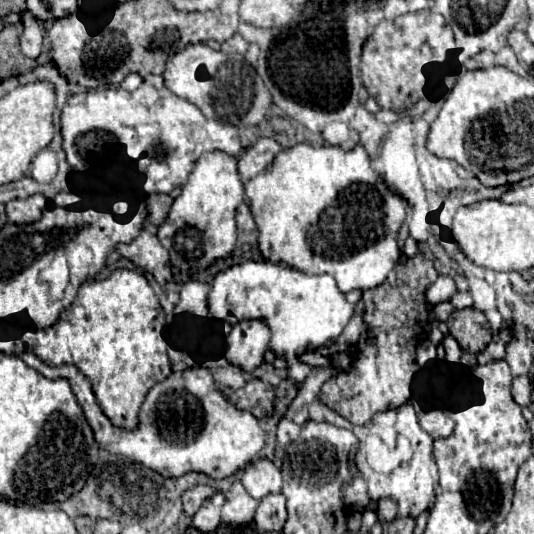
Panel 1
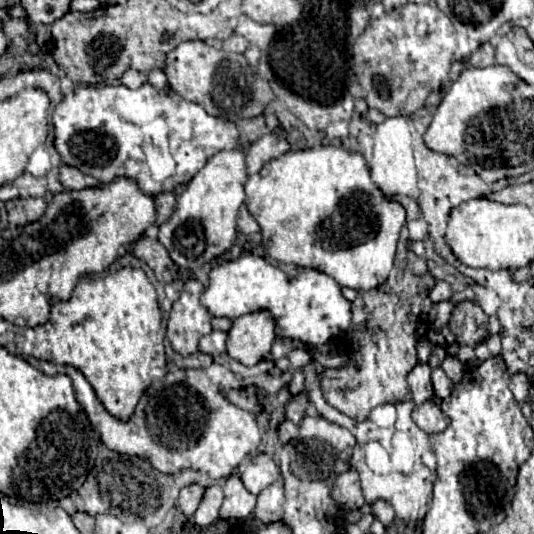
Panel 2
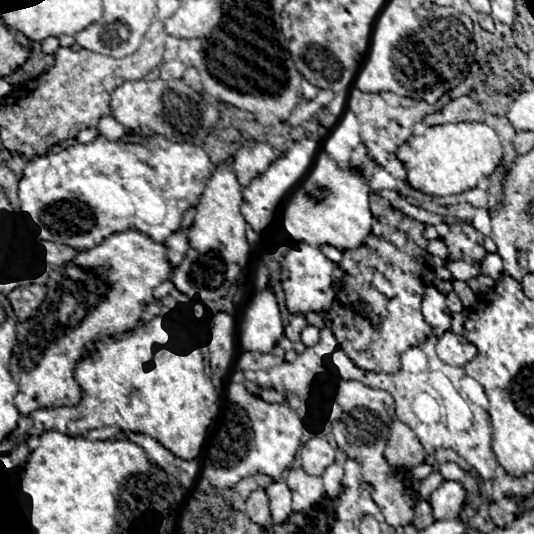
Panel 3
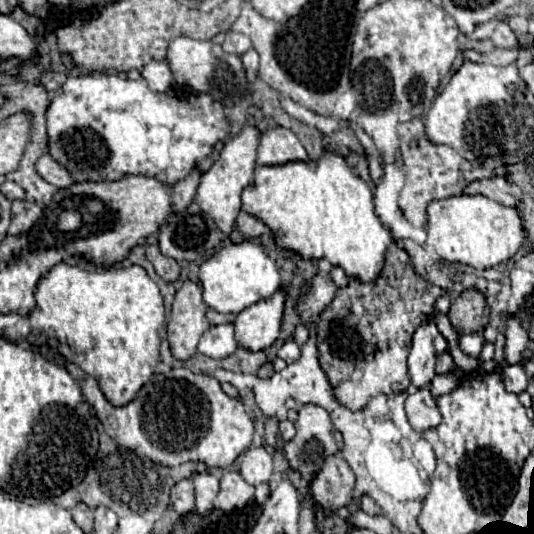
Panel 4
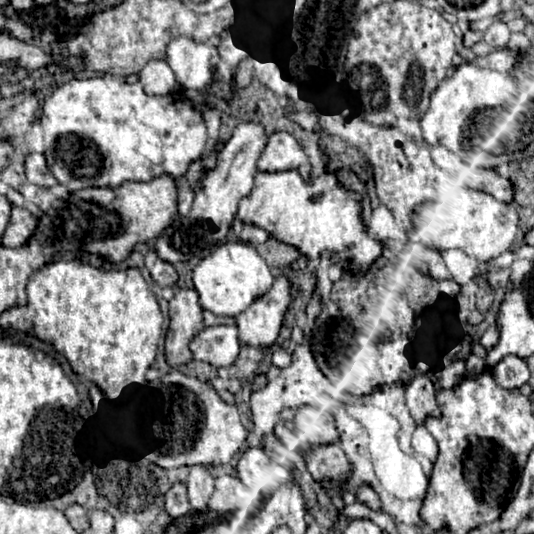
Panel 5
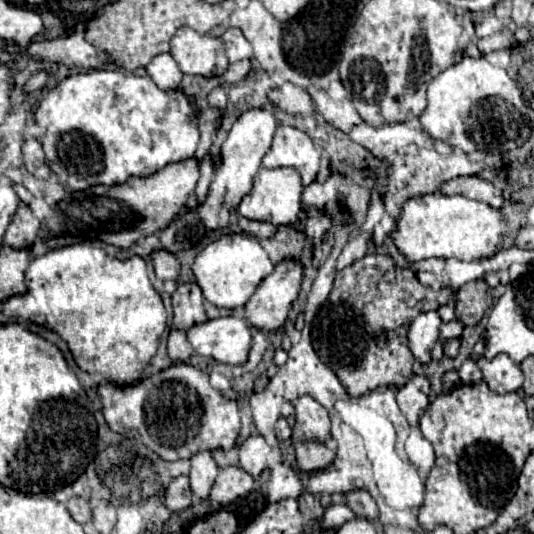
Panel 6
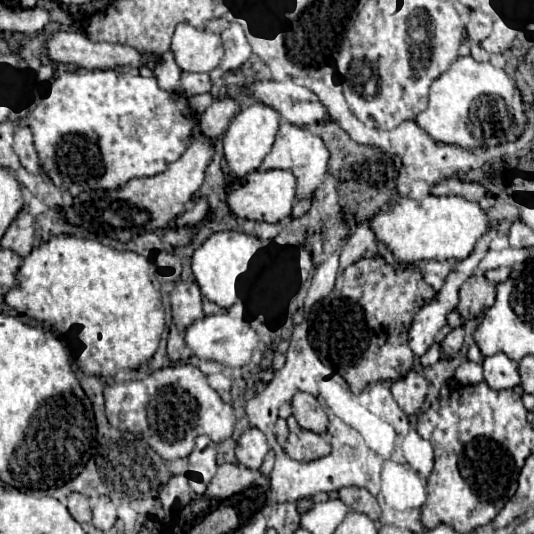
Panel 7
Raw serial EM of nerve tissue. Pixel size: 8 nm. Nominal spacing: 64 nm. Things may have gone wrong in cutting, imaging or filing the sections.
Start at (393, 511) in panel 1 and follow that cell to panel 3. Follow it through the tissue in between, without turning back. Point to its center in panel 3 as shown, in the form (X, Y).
(444, 455)

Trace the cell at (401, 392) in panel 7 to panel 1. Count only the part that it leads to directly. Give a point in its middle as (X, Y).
(439, 426)

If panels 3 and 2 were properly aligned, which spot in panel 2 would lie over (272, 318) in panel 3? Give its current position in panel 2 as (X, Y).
(269, 329)

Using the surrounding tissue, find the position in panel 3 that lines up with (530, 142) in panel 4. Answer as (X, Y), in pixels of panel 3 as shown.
(460, 56)

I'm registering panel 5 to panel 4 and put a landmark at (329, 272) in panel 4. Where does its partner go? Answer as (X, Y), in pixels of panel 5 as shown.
(326, 278)

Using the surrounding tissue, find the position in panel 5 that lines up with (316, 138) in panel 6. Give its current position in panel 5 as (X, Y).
(313, 144)

